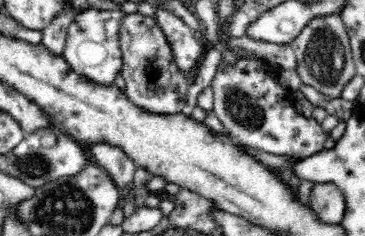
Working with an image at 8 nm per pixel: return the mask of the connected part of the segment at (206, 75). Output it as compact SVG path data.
M218 46L211 48L205 54L204 59L200 63L197 77L186 93L186 109L183 111L185 114L190 114L191 110L198 105L198 95L207 87L211 87L221 59L222 50Z

